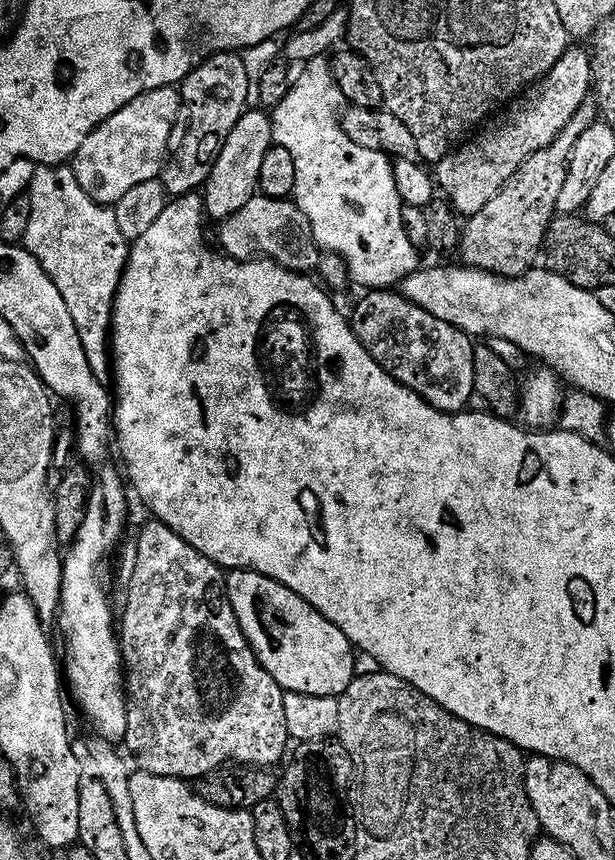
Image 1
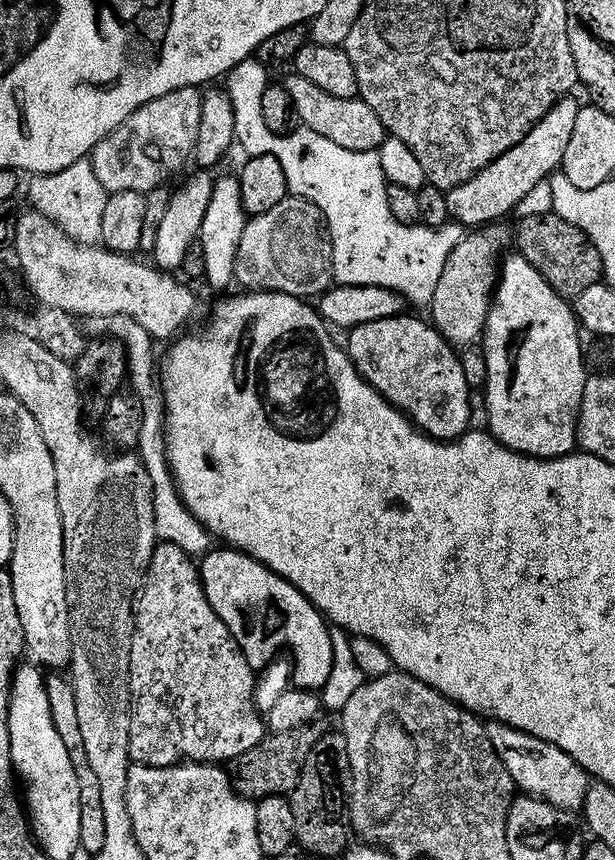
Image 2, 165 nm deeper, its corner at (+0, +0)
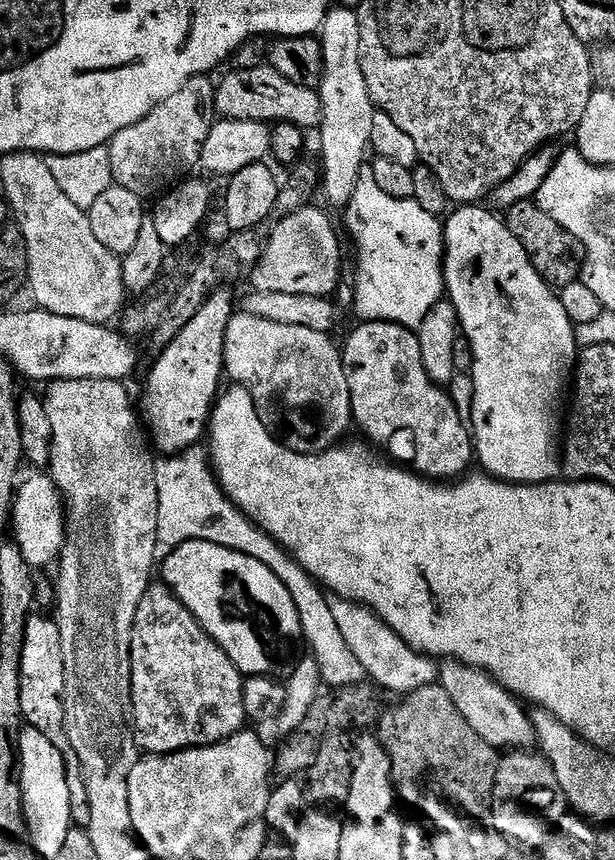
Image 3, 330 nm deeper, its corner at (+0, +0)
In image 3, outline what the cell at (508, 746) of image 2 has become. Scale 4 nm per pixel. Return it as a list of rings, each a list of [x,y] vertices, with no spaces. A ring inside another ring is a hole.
[[[448,658],[439,667],[438,682],[446,694],[450,694],[454,706],[458,706],[458,714],[470,722],[470,727],[481,736],[482,742],[490,742],[490,746],[497,750],[520,750],[536,744],[536,731],[529,713],[524,713],[525,705],[506,691],[489,672]]]

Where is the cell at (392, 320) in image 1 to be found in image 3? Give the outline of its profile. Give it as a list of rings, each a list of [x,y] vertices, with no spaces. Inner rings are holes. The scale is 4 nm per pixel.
[[[385,320],[357,325],[342,344],[342,379],[350,382],[355,427],[360,427],[381,453],[389,452],[384,454],[397,465],[407,466],[427,479],[452,482],[463,477],[474,464],[473,436],[455,402],[444,393],[447,391],[433,384],[424,372],[417,333]]]

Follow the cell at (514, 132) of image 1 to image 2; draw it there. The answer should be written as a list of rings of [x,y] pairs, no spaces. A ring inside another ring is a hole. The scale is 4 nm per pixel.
[[[572,99],[559,100],[548,111],[546,118],[542,118],[542,122],[538,126],[534,126],[534,130],[530,130],[530,134],[526,134],[526,138],[522,138],[522,142],[518,146],[514,146],[514,150],[502,154],[502,158],[498,158],[490,166],[486,166],[486,170],[482,170],[474,178],[470,178],[470,182],[462,182],[462,186],[453,188],[448,193],[450,214],[455,223],[463,224],[468,230],[479,230],[489,224],[503,221],[508,218],[504,216],[510,215],[544,179],[545,183],[549,177],[561,171],[566,158],[566,150],[570,146],[570,137],[574,134],[574,125],[578,122],[578,114],[582,107],[581,101]]]

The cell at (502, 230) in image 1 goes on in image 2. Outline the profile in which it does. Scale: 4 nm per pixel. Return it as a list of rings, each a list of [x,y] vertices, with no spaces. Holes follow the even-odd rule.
[[[497,222],[465,235],[464,241],[456,245],[454,254],[450,254],[450,262],[446,262],[439,278],[430,305],[430,320],[444,340],[457,350],[481,343],[502,271],[502,257],[509,251],[507,248],[511,249],[514,244],[513,229],[508,229],[506,225],[507,223]]]

